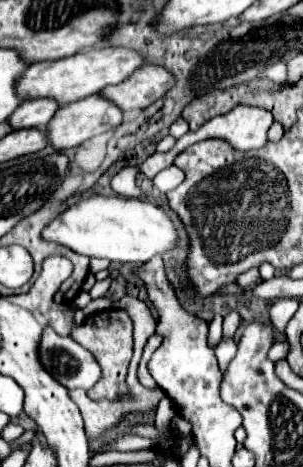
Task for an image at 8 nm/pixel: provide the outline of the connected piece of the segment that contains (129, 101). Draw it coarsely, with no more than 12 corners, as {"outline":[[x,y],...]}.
{"outline":[[159,64],[139,68],[125,84],[103,88],[123,110],[163,98],[175,76]]}

